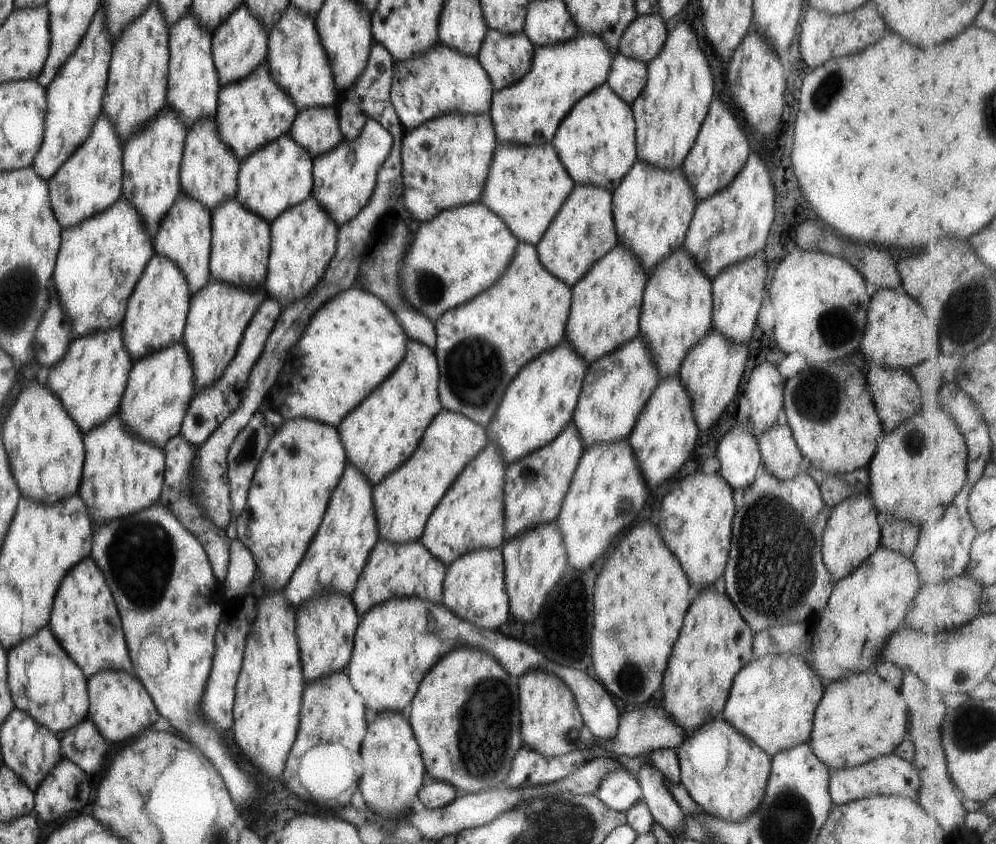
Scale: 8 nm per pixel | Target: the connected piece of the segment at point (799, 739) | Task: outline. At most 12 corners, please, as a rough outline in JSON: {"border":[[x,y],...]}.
{"border":[[761,656],[721,718],[773,757],[808,742],[822,692],[803,657]]}

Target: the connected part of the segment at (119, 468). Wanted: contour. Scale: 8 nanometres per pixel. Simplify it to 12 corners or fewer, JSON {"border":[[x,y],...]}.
{"border":[[120,413],[84,434],[92,520],[160,498],[164,452]]}

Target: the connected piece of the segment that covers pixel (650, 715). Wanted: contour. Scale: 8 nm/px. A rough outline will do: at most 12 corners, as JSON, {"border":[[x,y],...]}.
{"border":[[659,709],[621,714],[612,740],[594,743],[634,758],[676,749],[686,735]]}

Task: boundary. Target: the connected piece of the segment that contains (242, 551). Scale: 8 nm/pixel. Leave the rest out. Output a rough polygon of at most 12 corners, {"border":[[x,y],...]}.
{"border":[[232,540],[226,598],[242,596],[256,576],[250,550]]}

